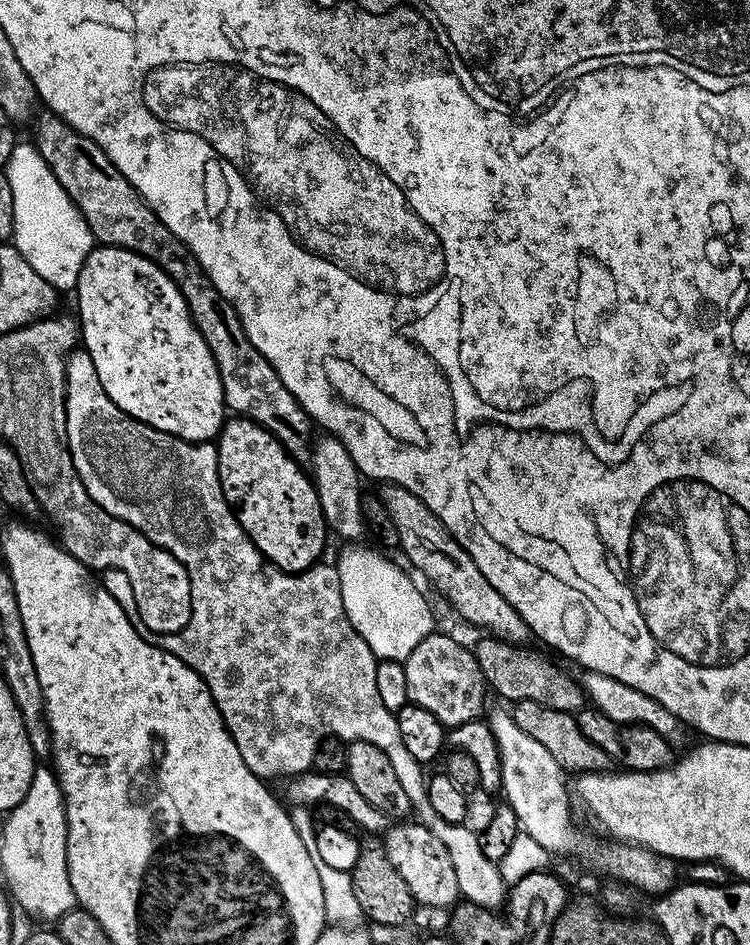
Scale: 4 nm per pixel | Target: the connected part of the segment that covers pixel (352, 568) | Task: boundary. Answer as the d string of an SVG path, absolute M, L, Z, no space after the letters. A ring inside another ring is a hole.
M356 542L349 543L334 560L346 618L350 618L354 630L358 630L366 646L370 646L377 661L402 662L410 650L434 630L432 608L419 586L394 561L387 560L375 547L360 546Z

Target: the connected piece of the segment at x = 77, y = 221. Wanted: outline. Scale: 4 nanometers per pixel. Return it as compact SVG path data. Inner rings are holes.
M18 142L14 154L6 166L10 182L10 194L14 196L14 230L17 250L50 282L57 293L71 293L78 282L78 274L94 247L90 226L82 218L74 202L62 190L58 178L46 166L42 154L38 154L35 143Z

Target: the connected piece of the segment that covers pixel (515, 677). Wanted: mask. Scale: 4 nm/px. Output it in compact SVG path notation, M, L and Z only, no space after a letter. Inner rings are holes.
M483 636L474 644L473 652L479 662L485 683L502 698L513 704L518 701L538 702L559 712L579 713L586 697L577 679L573 680L556 665L530 652L527 647L512 645L493 636Z

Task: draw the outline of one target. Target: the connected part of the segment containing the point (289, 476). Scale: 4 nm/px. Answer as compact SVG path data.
M243 418L225 419L218 443L222 494L264 559L284 572L299 574L321 559L330 529L324 523L316 486L299 463L262 426Z

